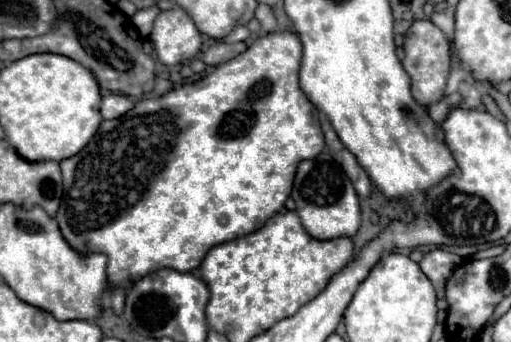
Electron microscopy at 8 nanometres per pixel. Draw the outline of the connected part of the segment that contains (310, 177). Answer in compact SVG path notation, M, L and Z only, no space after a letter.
M323 151L315 159L299 163L291 197L295 199L297 215L301 217L303 227L315 239L335 239L343 235L353 237L359 229L361 209L357 193L341 165L327 151Z

